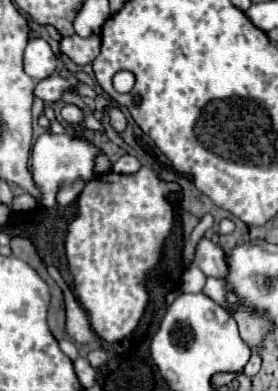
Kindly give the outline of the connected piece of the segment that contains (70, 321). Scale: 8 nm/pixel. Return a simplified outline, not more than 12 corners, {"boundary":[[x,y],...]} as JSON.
{"boundary":[[47,267],[61,287],[67,309],[67,335],[89,343],[95,333],[87,311],[55,267]]}

